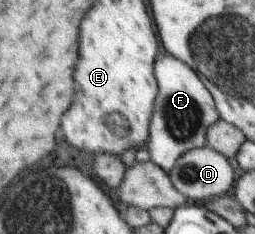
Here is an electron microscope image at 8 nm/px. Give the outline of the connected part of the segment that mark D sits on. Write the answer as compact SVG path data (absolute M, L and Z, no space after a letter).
M205 145L199 149L185 152L168 172L171 183L177 192L181 192L187 201L201 204L208 198L231 193L238 173L233 170L224 155Z

